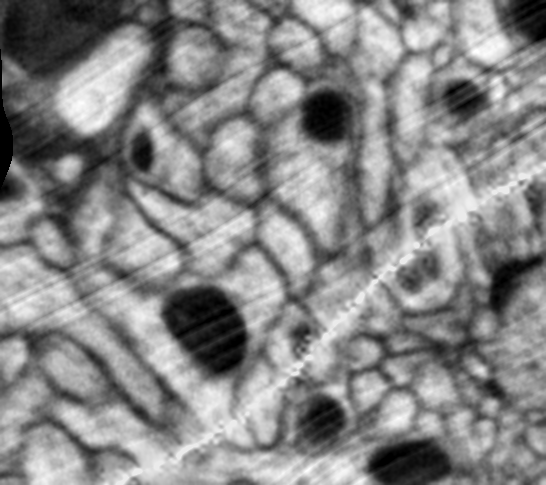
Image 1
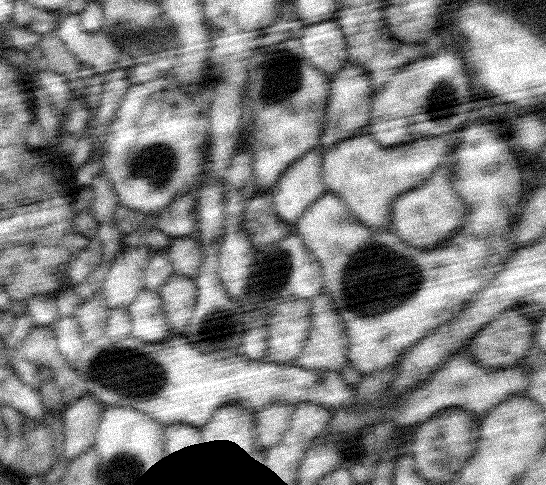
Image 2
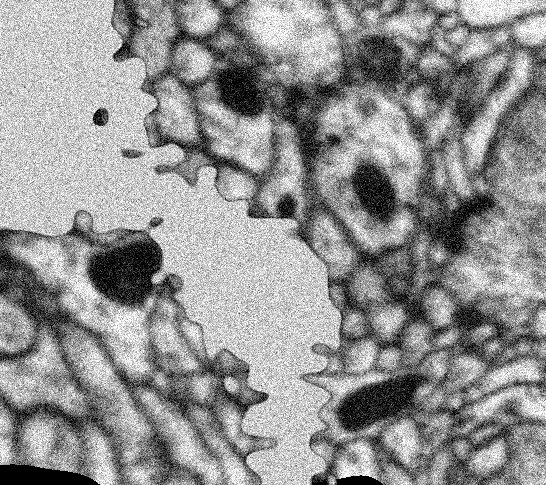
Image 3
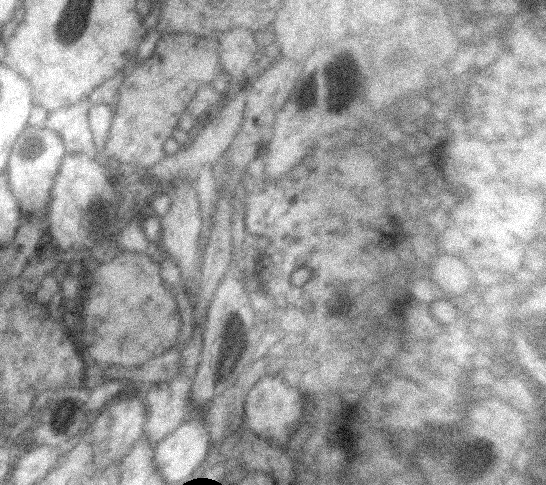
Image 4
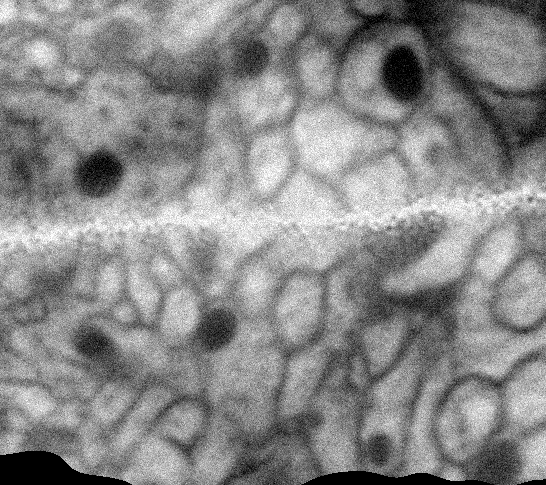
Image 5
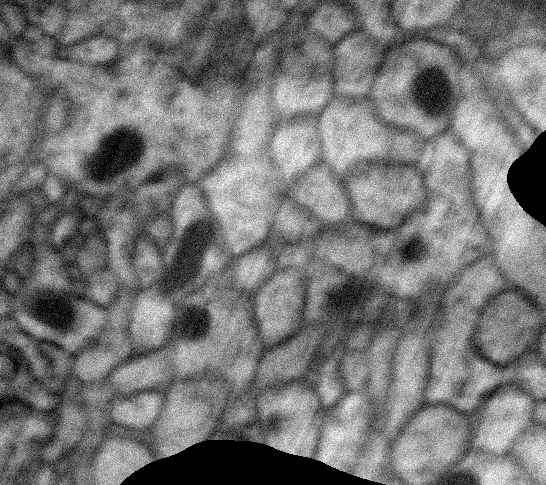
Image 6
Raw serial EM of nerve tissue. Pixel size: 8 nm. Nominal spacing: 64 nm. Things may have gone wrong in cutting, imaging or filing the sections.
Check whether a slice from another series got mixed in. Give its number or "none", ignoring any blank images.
4

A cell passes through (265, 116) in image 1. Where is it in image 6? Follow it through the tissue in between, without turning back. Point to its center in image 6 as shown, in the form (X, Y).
(333, 21)

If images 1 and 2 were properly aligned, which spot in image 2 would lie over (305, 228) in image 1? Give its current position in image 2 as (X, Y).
(282, 178)

